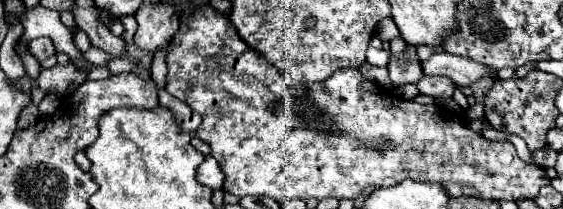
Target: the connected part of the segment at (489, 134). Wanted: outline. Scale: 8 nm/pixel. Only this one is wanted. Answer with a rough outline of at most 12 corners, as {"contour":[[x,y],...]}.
{"contour":[[485,118],[481,134],[490,141],[508,141],[504,132],[497,131],[490,126]]}

